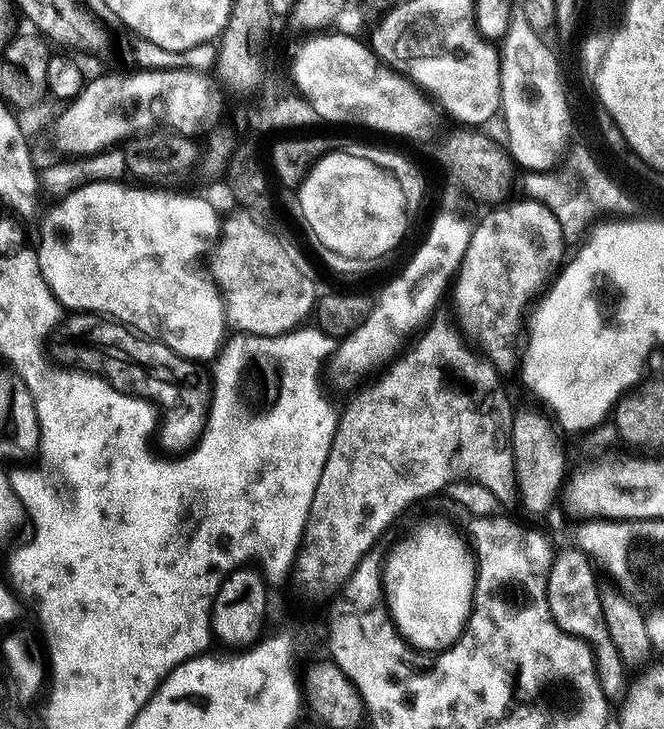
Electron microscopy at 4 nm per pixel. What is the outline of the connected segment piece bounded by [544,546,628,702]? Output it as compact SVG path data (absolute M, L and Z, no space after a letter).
M570 547L570 550L558 550L550 571L546 577L544 599L548 603L551 616L556 620L557 626L563 632L569 633L583 640L592 649L592 656L598 674L599 686L602 687L603 696L610 702L621 701L626 692L628 677L626 678L627 667L619 655L610 632L608 632L608 614L604 596L598 590L596 576L594 574L593 561L583 550L577 547Z

